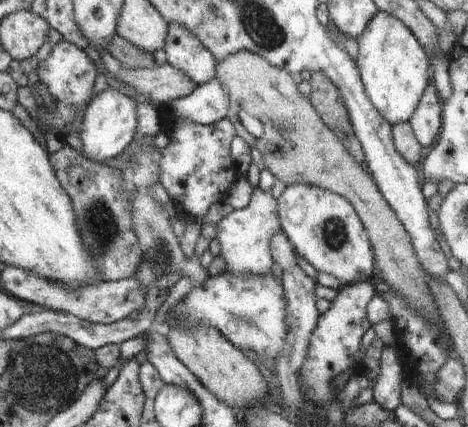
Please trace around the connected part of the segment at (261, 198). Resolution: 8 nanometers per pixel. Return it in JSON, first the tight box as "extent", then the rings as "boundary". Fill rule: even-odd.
{"extent":[217,189,281,278],"boundary":[[[253,189],[251,199],[245,209],[234,209],[217,222],[217,238],[220,240],[221,255],[227,262],[228,271],[233,273],[252,273],[257,278],[260,275],[272,273],[272,258],[270,241],[281,230],[281,222],[277,215],[277,200],[270,191]]]}

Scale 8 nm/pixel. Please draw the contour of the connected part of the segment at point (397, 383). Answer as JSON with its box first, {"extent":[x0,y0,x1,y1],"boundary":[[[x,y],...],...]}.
{"extent":[372,348,404,411],"boundary":[[[392,348],[382,351],[380,374],[372,383],[373,402],[388,411],[395,411],[401,404],[404,384],[404,364]]]}

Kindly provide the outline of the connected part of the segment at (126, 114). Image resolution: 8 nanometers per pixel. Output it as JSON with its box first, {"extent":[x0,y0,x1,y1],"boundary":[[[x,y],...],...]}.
{"extent":[78,83,138,163],"boundary":[[[111,83],[87,104],[83,123],[78,132],[82,141],[84,157],[96,163],[103,163],[121,154],[135,138],[138,126],[138,103],[131,93]]]}

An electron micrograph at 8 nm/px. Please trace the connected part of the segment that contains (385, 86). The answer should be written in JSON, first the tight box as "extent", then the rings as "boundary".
{"extent":[354,10,431,126],"boundary":[[[377,10],[368,21],[357,43],[359,53],[354,62],[374,108],[392,126],[409,121],[431,80],[427,52],[399,18],[383,10]]]}

